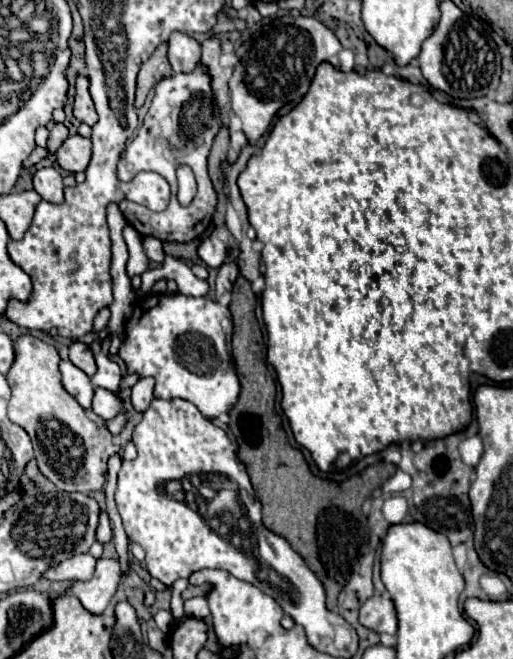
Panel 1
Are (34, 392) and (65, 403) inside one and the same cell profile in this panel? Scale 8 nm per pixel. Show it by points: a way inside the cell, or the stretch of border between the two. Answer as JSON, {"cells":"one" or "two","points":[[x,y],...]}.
{"cells":"one","points":[[49,397]]}

